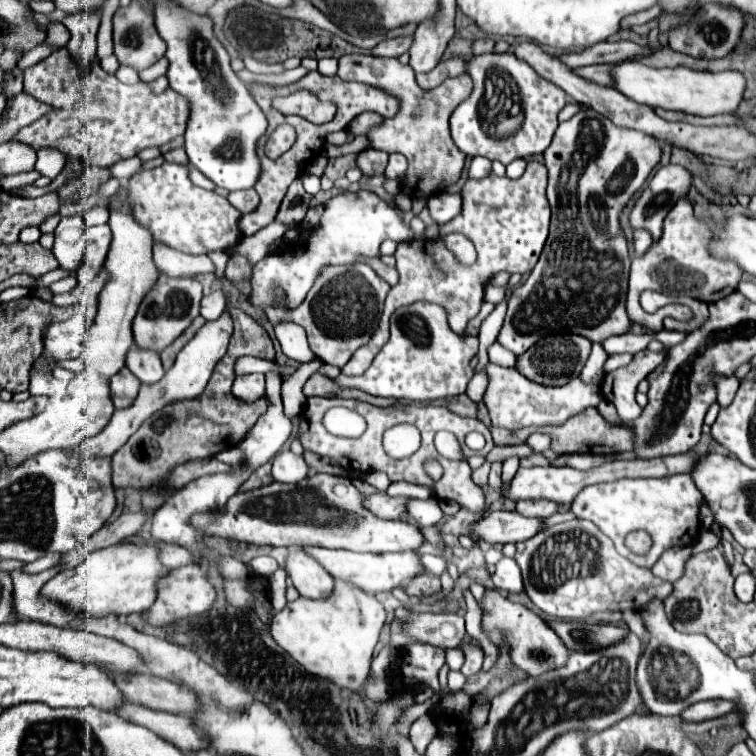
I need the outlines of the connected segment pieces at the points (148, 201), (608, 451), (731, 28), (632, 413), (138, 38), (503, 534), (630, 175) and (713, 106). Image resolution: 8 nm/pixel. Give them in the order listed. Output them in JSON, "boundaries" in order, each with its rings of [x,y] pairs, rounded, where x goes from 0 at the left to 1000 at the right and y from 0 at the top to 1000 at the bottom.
{"boundaries":[[[[217,216],[198,226],[180,229],[169,245],[169,266],[180,292],[201,306],[201,313],[249,337],[270,337],[275,332],[299,332],[320,313],[315,303],[317,279],[310,276],[299,261],[283,253],[270,253],[249,237],[246,218]]],[[[778,538],[767,544],[765,549],[757,549],[743,562],[722,562],[714,567],[714,573],[725,573],[730,578],[730,594],[743,599],[794,599],[794,602],[810,602],[810,599],[825,599],[839,594],[839,578],[836,567],[828,562],[807,562],[788,538]]],[[[934,7],[915,22],[915,28],[907,28],[899,38],[892,38],[886,44],[886,62],[897,70],[926,75],[926,78],[952,78],[966,73],[979,60],[979,46],[984,41],[984,25],[971,12],[952,12],[950,7]]],[[[839,472],[839,478],[831,485],[804,493],[810,504],[804,504],[804,509],[799,512],[799,522],[815,536],[823,557],[836,557],[847,552],[849,538],[839,528],[841,512],[857,493],[862,493],[876,480],[878,472]]],[[[175,1],[169,9],[159,9],[148,30],[151,73],[159,86],[185,94],[217,75],[220,60],[212,54],[212,46],[201,33],[201,17],[183,1]]],[[[653,676],[627,692],[627,705],[651,721],[688,718],[720,700],[720,687],[693,684],[685,676]]],[[[770,144],[765,152],[738,165],[728,194],[720,200],[725,224],[722,258],[730,276],[728,311],[701,366],[693,377],[683,380],[672,396],[672,414],[659,443],[659,454],[664,459],[688,472],[722,443],[762,440],[788,454],[810,443],[825,443],[833,435],[836,427],[831,425],[825,403],[833,340],[817,284],[833,261],[852,245],[860,226],[873,216],[873,205],[876,192],[862,179],[817,168],[804,155],[783,144]]],[[[828,81],[812,89],[812,104],[815,118],[844,136],[860,139],[860,142],[876,142],[889,147],[902,147],[913,152],[926,155],[942,155],[942,152],[958,152],[971,149],[979,136],[984,134],[987,120],[987,104],[979,94],[955,94],[955,97],[937,97],[937,94],[918,94],[910,89],[894,89],[894,91],[865,91],[854,89],[844,81]]]]}

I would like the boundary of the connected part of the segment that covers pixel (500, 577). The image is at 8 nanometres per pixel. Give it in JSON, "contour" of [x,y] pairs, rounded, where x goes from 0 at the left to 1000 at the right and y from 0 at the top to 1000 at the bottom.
{"contour":[[[667,737],[659,747],[656,747],[656,758],[651,761],[651,771],[656,779],[669,782],[669,784],[690,784],[690,763],[688,763],[688,753],[683,747],[683,742]]]}

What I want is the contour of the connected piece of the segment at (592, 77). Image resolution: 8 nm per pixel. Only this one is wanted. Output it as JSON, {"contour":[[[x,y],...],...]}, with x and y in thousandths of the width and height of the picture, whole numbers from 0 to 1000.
{"contour":[[[783,86],[783,89],[767,89],[762,91],[762,97],[778,107],[786,107],[791,112],[804,112],[812,115],[812,104],[810,104],[810,86]]]}

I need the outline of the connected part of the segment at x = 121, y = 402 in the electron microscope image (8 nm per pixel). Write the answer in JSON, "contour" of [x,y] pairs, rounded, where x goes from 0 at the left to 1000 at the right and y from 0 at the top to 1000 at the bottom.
{"contour":[[[164,485],[146,501],[146,522],[153,541],[164,541],[175,533],[175,525],[180,525],[180,515],[185,512],[185,504]]]}

